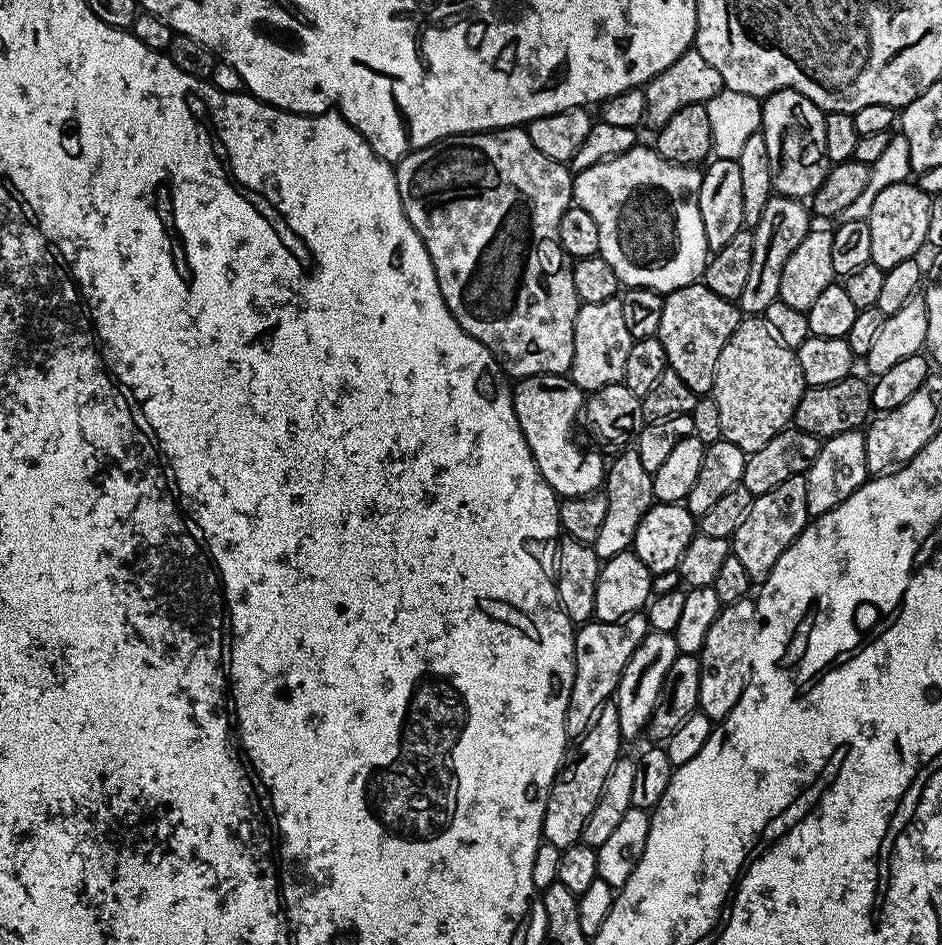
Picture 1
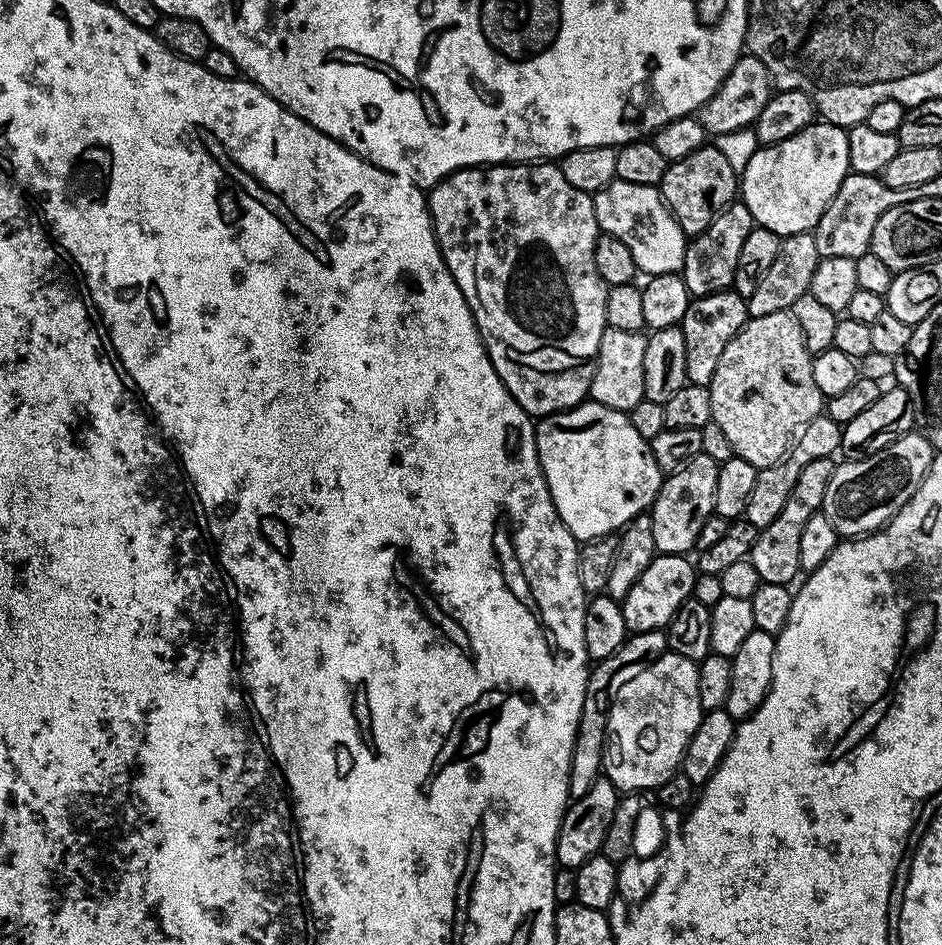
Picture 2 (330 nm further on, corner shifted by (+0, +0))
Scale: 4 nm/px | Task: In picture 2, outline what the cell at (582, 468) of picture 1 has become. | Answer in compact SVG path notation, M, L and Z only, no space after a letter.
M589 398L564 412L539 417L535 426L536 453L552 501L576 541L587 542L599 536L619 533L635 516L643 516L651 509L662 483L662 473L652 453L651 443L634 430L627 412L607 408Z

